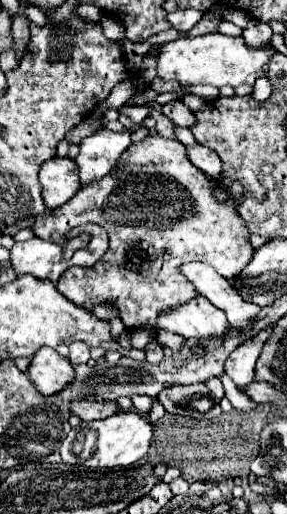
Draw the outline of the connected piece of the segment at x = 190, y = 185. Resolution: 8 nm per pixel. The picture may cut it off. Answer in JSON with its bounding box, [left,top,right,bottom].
[32,134,254,330]

